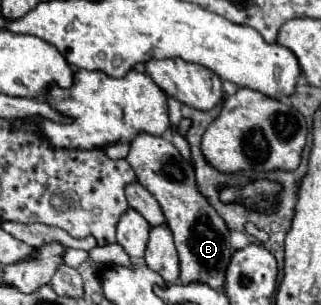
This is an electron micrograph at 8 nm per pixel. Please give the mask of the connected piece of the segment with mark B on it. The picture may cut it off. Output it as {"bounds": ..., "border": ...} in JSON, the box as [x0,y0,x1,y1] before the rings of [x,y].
{"bounds":[125,134,233,288],"border":[[[139,134],[131,142],[131,150],[125,158],[133,168],[137,180],[149,190],[149,194],[159,202],[167,226],[173,232],[173,240],[179,252],[181,264],[181,282],[205,282],[211,288],[223,288],[225,268],[233,254],[233,246],[229,244],[229,228],[217,210],[207,202],[207,198],[199,192],[195,180],[195,168],[183,160],[179,150],[161,136]]]}

